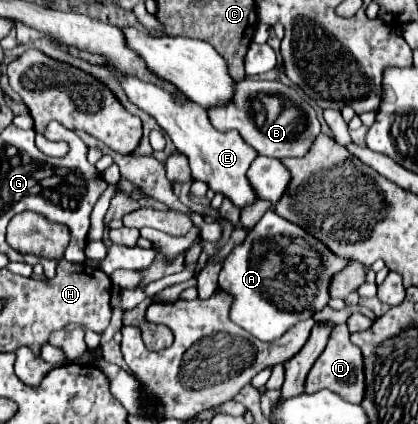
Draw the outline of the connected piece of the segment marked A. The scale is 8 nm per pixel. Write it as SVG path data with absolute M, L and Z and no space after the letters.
M268 210L252 226L248 238L226 256L218 284L236 298L232 320L258 340L270 342L282 336L298 320L310 318L328 304L330 276L346 264L348 260L338 260L338 256L308 232L284 220L274 210Z

